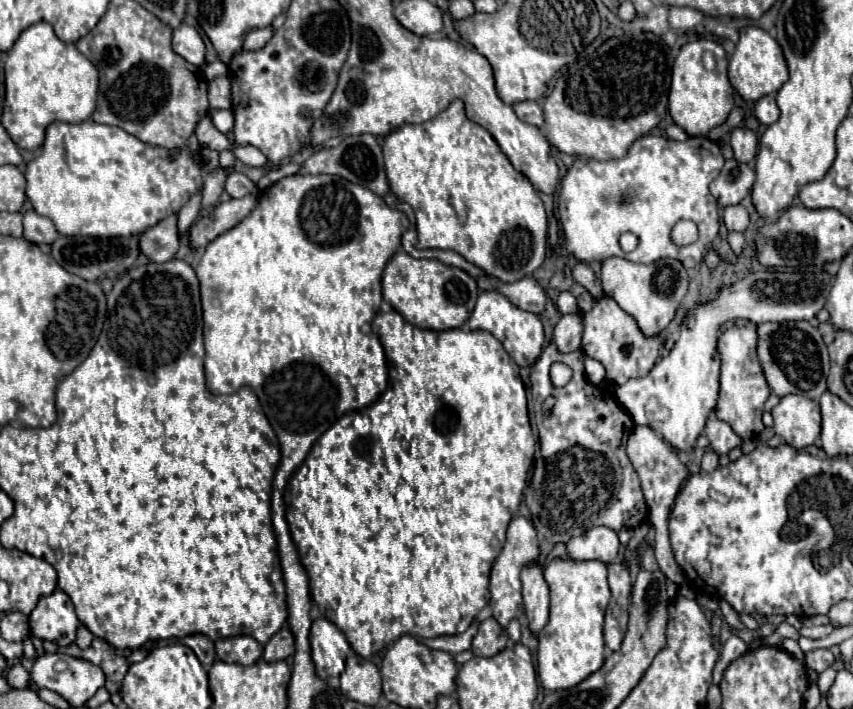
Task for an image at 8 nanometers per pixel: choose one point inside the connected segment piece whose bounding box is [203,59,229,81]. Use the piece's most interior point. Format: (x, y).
(216, 69)

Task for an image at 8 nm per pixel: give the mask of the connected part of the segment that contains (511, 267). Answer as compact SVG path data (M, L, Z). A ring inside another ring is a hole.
M453 101L437 117L421 125L401 125L383 143L385 171L391 193L413 207L417 219L417 247L457 251L469 263L501 281L519 281L533 275L545 259L547 215L539 193L525 175L513 169L487 129L465 117L463 101Z

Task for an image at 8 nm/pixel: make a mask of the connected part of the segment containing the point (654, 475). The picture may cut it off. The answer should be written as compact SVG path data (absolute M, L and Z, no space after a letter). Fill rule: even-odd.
M637 425L633 435L627 439L627 457L633 463L633 469L637 471L639 479L641 479L643 495L645 495L647 505L649 505L649 521L653 523L653 527L657 531L657 535L655 535L655 557L657 557L659 569L661 569L661 573L665 573L667 579L671 579L677 585L683 585L685 577L683 577L679 565L675 563L673 551L669 545L667 517L671 513L671 507L675 503L675 497L679 493L683 479L687 477L687 467L677 457L677 453L671 451L671 447L659 437L659 433L655 433L651 427L641 427L641 425Z

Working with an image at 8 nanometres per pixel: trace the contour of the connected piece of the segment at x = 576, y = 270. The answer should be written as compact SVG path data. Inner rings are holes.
M577 263L573 267L573 279L577 283L581 283L583 287L587 287L589 293L595 293L599 289L599 297L601 297L601 287L597 283L597 277L595 277L595 273L591 271L591 267L587 263Z

